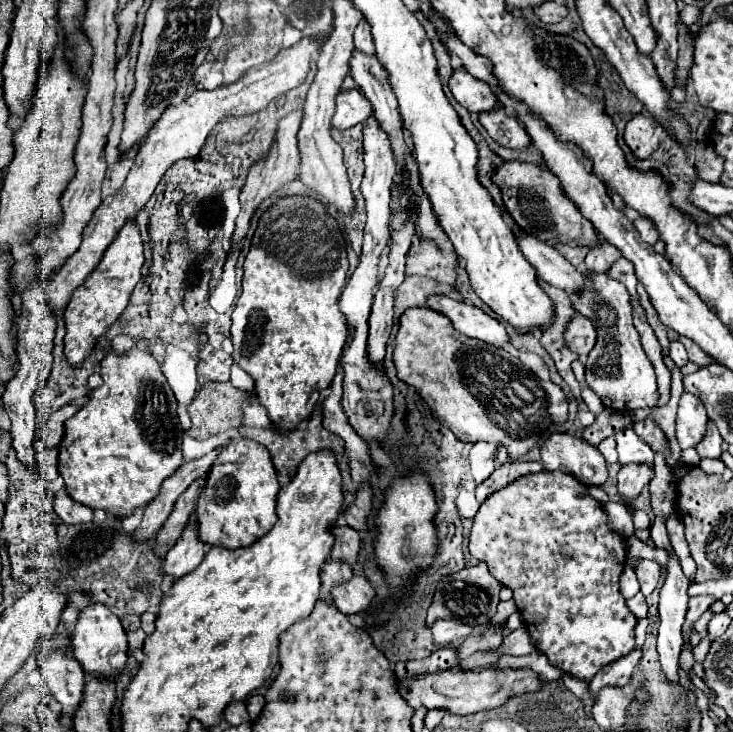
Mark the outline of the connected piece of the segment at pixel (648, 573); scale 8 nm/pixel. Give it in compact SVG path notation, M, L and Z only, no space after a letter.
M643 559L643 561L637 565L635 573L637 573L639 583L641 583L641 593L643 593L645 597L647 597L647 595L651 595L651 593L653 593L653 589L657 587L659 577L661 577L661 567L659 567L659 563Z

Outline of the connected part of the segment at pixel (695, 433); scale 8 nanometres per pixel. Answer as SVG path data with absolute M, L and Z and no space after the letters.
M683 393L677 411L677 441L683 451L695 447L705 437L707 421L703 401L691 393Z

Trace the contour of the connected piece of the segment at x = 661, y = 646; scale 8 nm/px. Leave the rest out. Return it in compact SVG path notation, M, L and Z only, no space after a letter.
M669 555L669 567L667 567L667 577L665 583L661 587L659 593L659 639L657 639L657 651L659 651L659 661L663 671L667 673L667 679L671 685L679 683L679 675L677 675L677 663L679 663L679 653L681 653L681 645L683 645L683 637L681 637L681 627L685 621L685 613L687 613L687 587L689 587L689 579L683 575L679 561Z

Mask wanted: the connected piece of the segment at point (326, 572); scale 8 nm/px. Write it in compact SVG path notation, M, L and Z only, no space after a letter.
M327 559L323 563L323 569L321 569L321 587L323 587L323 595L325 595L325 601L327 603L333 603L331 601L331 595L329 591L341 583L347 583L353 575L353 567L347 565L345 561L335 561L335 559Z

